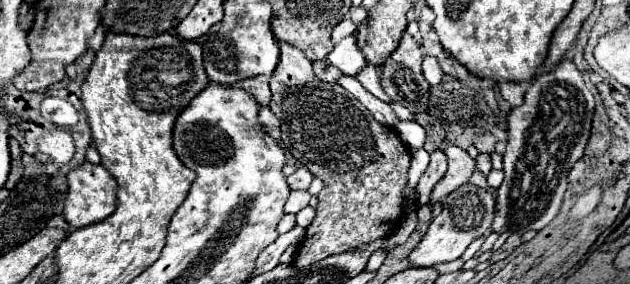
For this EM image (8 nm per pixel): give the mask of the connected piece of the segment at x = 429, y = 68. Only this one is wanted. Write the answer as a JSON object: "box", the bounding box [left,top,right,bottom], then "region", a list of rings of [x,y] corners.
{"box":[423,55,443,85],"region":[[[427,55],[427,57],[423,59],[423,75],[425,75],[425,79],[427,79],[431,85],[437,85],[437,83],[441,83],[443,71],[441,71],[441,67],[439,67],[439,61],[437,61],[435,57]]]}

